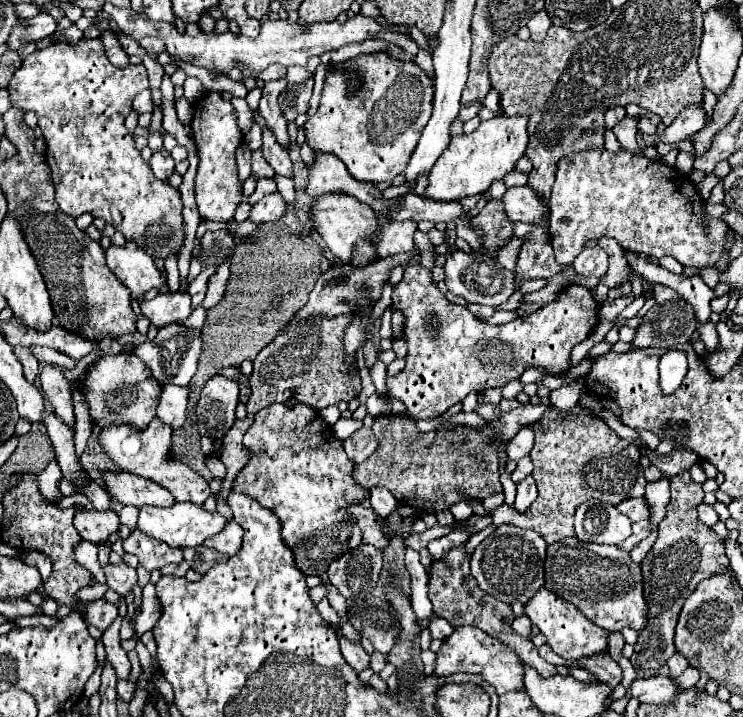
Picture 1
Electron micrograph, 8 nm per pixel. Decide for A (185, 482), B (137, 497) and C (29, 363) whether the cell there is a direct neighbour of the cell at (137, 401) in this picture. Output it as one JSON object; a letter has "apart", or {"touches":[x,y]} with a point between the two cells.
{"A":{"touches":[129,423]},"B":"apart","C":"apart"}

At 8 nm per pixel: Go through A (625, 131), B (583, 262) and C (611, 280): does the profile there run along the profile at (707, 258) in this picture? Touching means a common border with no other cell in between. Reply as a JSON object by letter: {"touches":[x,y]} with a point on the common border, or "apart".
{"A":{"touches":[630,151]},"B":{"touches":[577,255]},"C":{"touches":[614,239]}}

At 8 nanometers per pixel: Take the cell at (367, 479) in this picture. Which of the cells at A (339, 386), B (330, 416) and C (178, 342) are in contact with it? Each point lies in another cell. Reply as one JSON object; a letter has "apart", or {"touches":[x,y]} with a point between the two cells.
{"A":"apart","B":"apart","C":"apart"}

